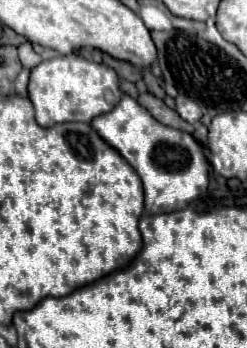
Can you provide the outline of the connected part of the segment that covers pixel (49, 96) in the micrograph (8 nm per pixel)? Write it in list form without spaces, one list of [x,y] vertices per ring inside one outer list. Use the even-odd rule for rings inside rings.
[[[79,54],[43,60],[29,76],[29,100],[33,102],[37,124],[43,128],[59,122],[91,122],[95,116],[113,110],[119,98],[121,90],[115,70],[89,62]]]

